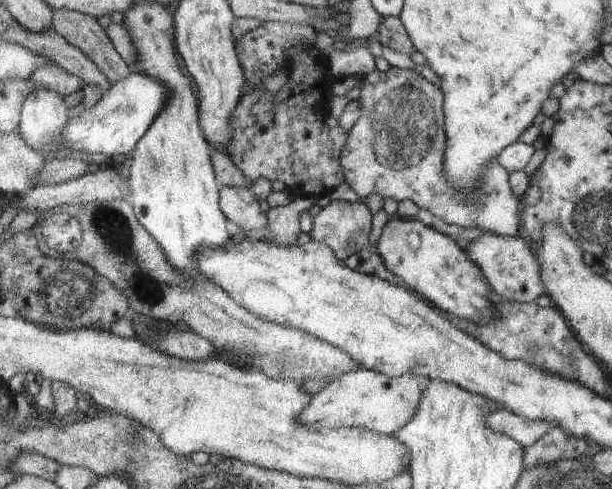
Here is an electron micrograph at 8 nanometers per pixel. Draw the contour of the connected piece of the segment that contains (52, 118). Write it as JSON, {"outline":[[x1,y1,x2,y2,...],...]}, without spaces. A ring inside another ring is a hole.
{"outline":[[40,87,25,103,20,133,23,139,46,159,56,157,56,160,65,160,75,155,72,147,64,141,68,135,66,127,70,125,71,116,64,96,53,89]]}

